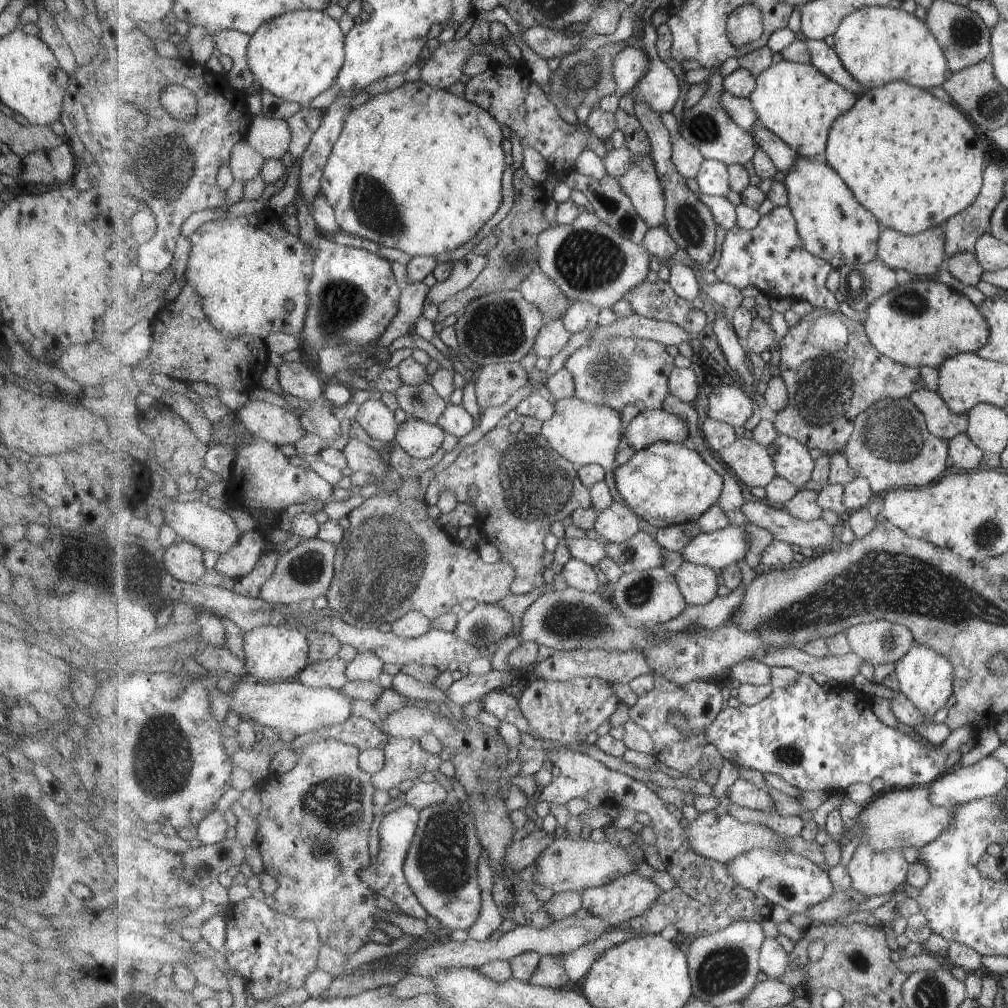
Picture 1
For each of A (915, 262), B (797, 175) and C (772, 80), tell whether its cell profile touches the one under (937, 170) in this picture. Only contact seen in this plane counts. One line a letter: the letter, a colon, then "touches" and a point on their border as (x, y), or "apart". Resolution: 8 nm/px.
A: touches (912, 234)
B: touches (853, 192)
C: touches (833, 122)

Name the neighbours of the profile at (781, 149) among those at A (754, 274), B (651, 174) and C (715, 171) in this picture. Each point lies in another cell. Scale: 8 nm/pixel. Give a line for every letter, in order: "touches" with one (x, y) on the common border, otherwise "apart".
A: apart
B: apart
C: apart

